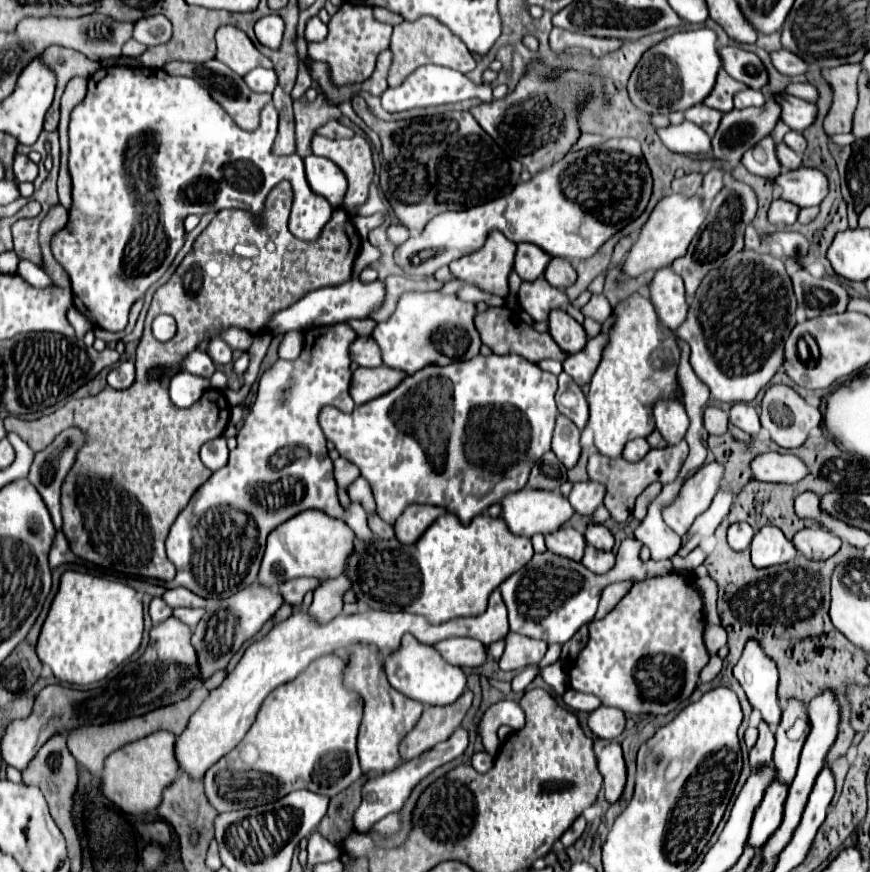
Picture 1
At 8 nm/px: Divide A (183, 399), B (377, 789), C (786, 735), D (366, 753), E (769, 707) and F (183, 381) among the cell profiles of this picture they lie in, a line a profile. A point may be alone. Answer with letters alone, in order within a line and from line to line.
A F
B
C
D
E

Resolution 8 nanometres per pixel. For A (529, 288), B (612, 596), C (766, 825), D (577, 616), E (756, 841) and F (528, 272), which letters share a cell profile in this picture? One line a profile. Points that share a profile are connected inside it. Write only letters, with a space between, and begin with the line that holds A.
A
B
C E
D
F

